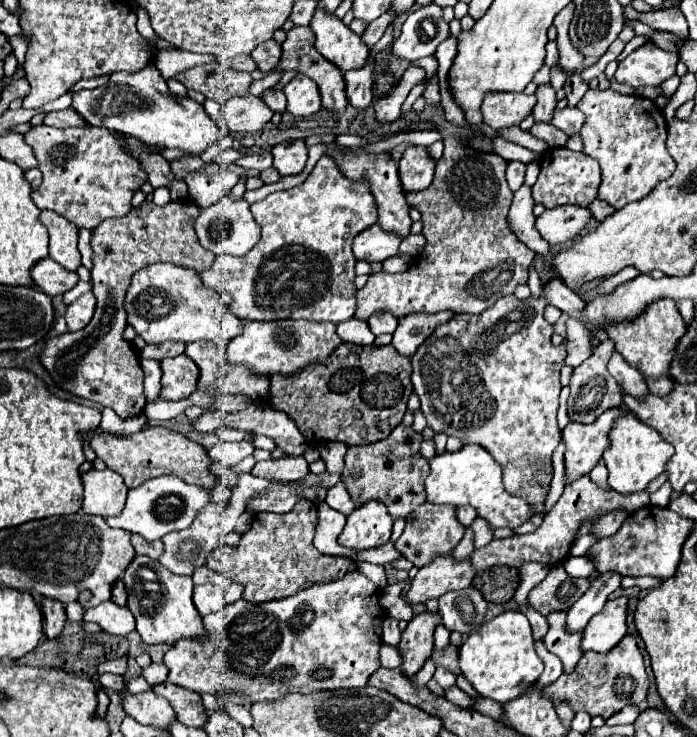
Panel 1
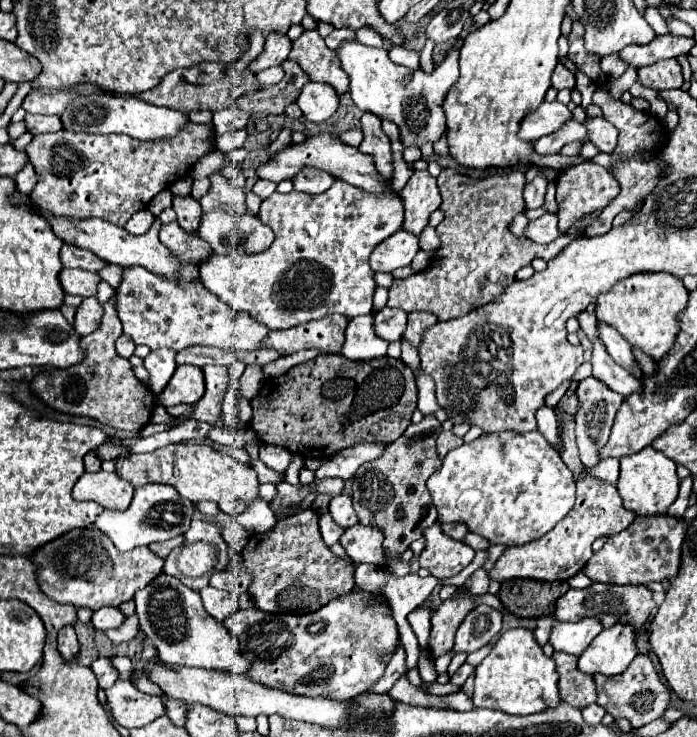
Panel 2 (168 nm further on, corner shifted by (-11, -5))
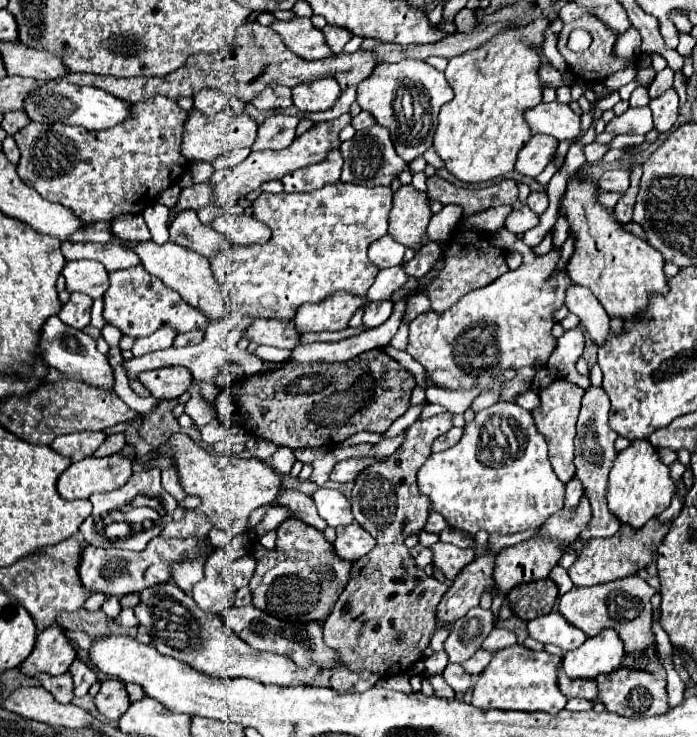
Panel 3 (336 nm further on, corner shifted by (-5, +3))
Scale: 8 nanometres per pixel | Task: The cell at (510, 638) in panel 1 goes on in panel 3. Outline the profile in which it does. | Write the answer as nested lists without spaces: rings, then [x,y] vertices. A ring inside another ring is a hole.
[[[513,644],[509,648],[493,652],[493,660],[479,674],[479,680],[473,688],[471,704],[477,708],[499,708],[499,710],[543,710],[559,712],[565,708],[567,698],[557,688],[557,664],[559,656],[535,652],[523,644]]]

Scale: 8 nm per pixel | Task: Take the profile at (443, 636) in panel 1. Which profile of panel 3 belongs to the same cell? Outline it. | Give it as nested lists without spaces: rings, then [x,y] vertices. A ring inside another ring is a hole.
[[[447,664],[443,678],[457,692],[457,698],[461,698],[469,688],[469,676],[465,674],[465,670],[459,664]]]

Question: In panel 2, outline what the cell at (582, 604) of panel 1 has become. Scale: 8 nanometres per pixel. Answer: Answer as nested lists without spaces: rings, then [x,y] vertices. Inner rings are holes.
[[[595,618],[579,620],[579,622],[553,622],[549,644],[559,650],[573,656],[581,656],[581,652],[591,644],[591,640],[603,630],[603,626]]]

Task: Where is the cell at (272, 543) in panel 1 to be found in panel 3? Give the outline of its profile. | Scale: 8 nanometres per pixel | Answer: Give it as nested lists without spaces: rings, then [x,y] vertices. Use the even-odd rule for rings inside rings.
[[[295,516],[287,518],[277,528],[277,544],[273,550],[267,550],[261,542],[253,542],[249,552],[257,558],[257,568],[253,580],[249,582],[253,606],[283,620],[325,620],[345,584],[349,582],[351,562],[337,556],[335,548],[325,540],[323,532]]]

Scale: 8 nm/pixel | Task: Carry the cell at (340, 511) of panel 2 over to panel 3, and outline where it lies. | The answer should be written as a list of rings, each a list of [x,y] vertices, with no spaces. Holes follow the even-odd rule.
[[[319,488],[313,494],[313,500],[317,504],[319,516],[333,528],[345,526],[353,522],[351,514],[351,504],[349,500],[339,492],[339,490],[329,490],[329,488]]]

